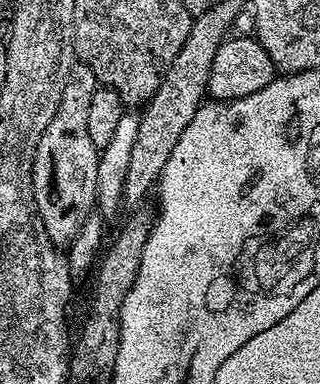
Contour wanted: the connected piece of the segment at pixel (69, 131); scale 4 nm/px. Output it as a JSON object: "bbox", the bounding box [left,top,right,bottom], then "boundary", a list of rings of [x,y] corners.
{"bbox":[32,63,99,247],"boundary":[[[76,63],[68,71],[68,79],[64,79],[64,91],[60,91],[60,103],[56,103],[56,115],[52,115],[52,123],[44,127],[44,135],[36,143],[34,162],[32,163],[32,191],[34,202],[38,208],[38,217],[44,223],[44,231],[48,239],[52,239],[55,247],[68,247],[72,239],[76,239],[76,231],[95,210],[98,199],[96,191],[96,167],[99,150],[96,143],[88,135],[88,110],[92,104],[92,95],[99,89],[98,76],[92,67]]]}

